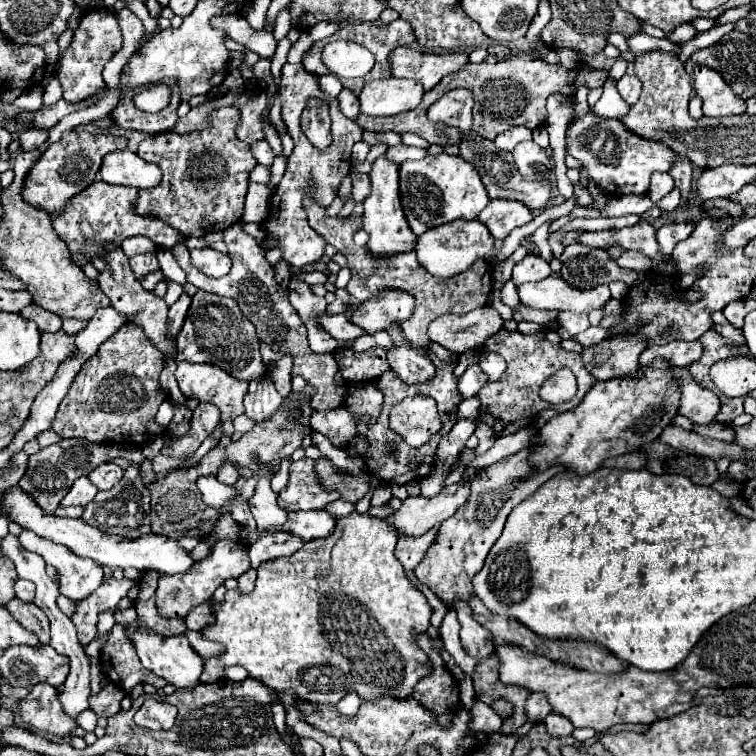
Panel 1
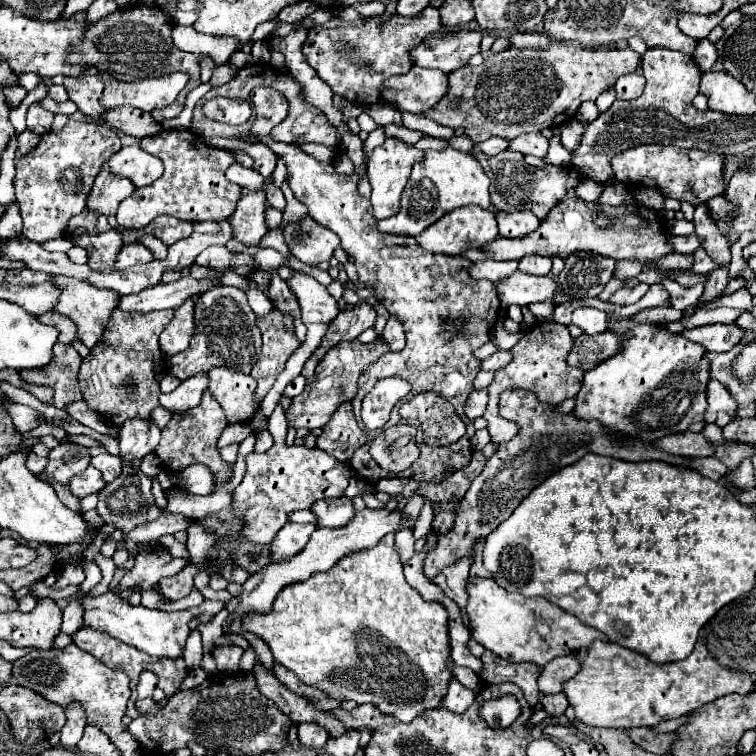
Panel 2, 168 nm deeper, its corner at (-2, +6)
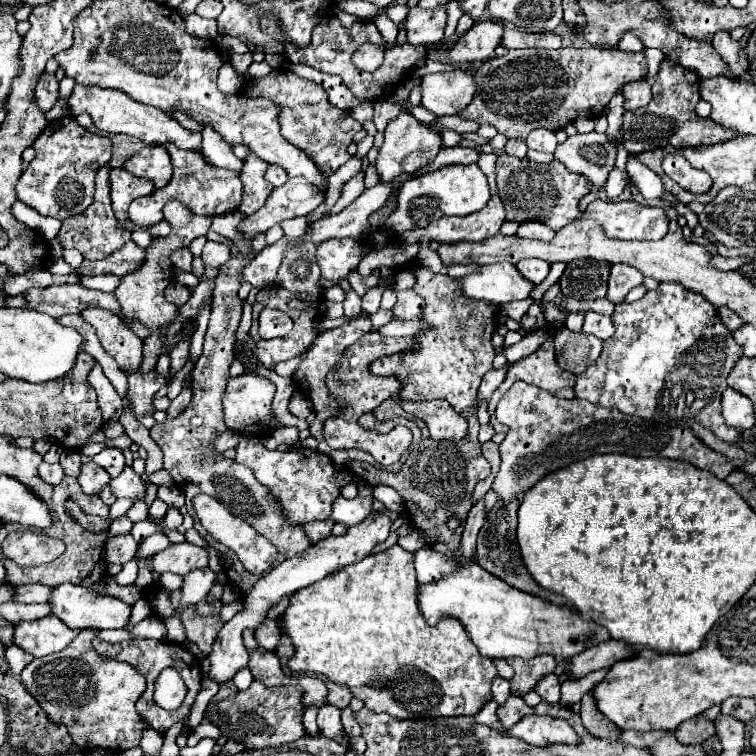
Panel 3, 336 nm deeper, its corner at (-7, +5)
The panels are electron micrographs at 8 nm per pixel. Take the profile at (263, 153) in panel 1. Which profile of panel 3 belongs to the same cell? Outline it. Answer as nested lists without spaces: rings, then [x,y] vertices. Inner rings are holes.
[[[268,164],[266,180],[268,180],[272,186],[282,186],[282,184],[288,180],[288,176],[286,176],[284,168],[280,168],[280,166],[276,166],[276,164]]]

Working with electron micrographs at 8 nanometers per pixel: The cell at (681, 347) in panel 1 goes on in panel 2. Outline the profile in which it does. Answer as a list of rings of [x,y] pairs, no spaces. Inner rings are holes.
[[[735,323],[723,325],[703,325],[691,331],[683,331],[683,335],[695,343],[701,343],[707,351],[729,351],[743,339],[743,329]]]

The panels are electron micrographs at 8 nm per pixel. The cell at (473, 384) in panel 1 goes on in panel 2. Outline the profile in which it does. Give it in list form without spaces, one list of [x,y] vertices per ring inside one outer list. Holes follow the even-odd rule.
[[[497,351],[489,359],[483,361],[483,369],[485,371],[497,371],[497,369],[505,367],[507,363],[511,363],[511,359],[513,359],[511,357],[511,351]]]

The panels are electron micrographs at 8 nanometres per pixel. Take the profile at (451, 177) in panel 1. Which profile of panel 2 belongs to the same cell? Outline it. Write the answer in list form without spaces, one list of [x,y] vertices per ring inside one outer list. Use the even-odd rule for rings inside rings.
[[[451,147],[445,151],[425,151],[425,161],[413,165],[413,173],[401,195],[399,213],[379,221],[377,229],[381,233],[413,237],[425,231],[435,221],[439,221],[445,213],[465,205],[479,205],[483,209],[491,205],[489,177],[485,175],[483,167],[477,163],[477,159],[471,153],[461,153]]]

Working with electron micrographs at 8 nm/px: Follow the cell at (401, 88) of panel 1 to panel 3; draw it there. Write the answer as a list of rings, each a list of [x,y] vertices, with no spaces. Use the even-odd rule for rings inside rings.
[[[454,70],[446,74],[426,74],[420,80],[422,106],[438,117],[454,115],[470,104],[476,84],[472,72]]]

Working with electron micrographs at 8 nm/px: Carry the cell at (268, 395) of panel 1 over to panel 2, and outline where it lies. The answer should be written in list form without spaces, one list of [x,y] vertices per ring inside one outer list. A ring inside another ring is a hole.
[[[271,309],[265,319],[257,319],[257,327],[263,335],[263,349],[259,361],[253,365],[251,377],[259,383],[255,391],[257,399],[263,399],[273,387],[277,375],[283,371],[285,361],[301,343],[295,333],[287,331],[283,323],[283,313],[279,309]]]

